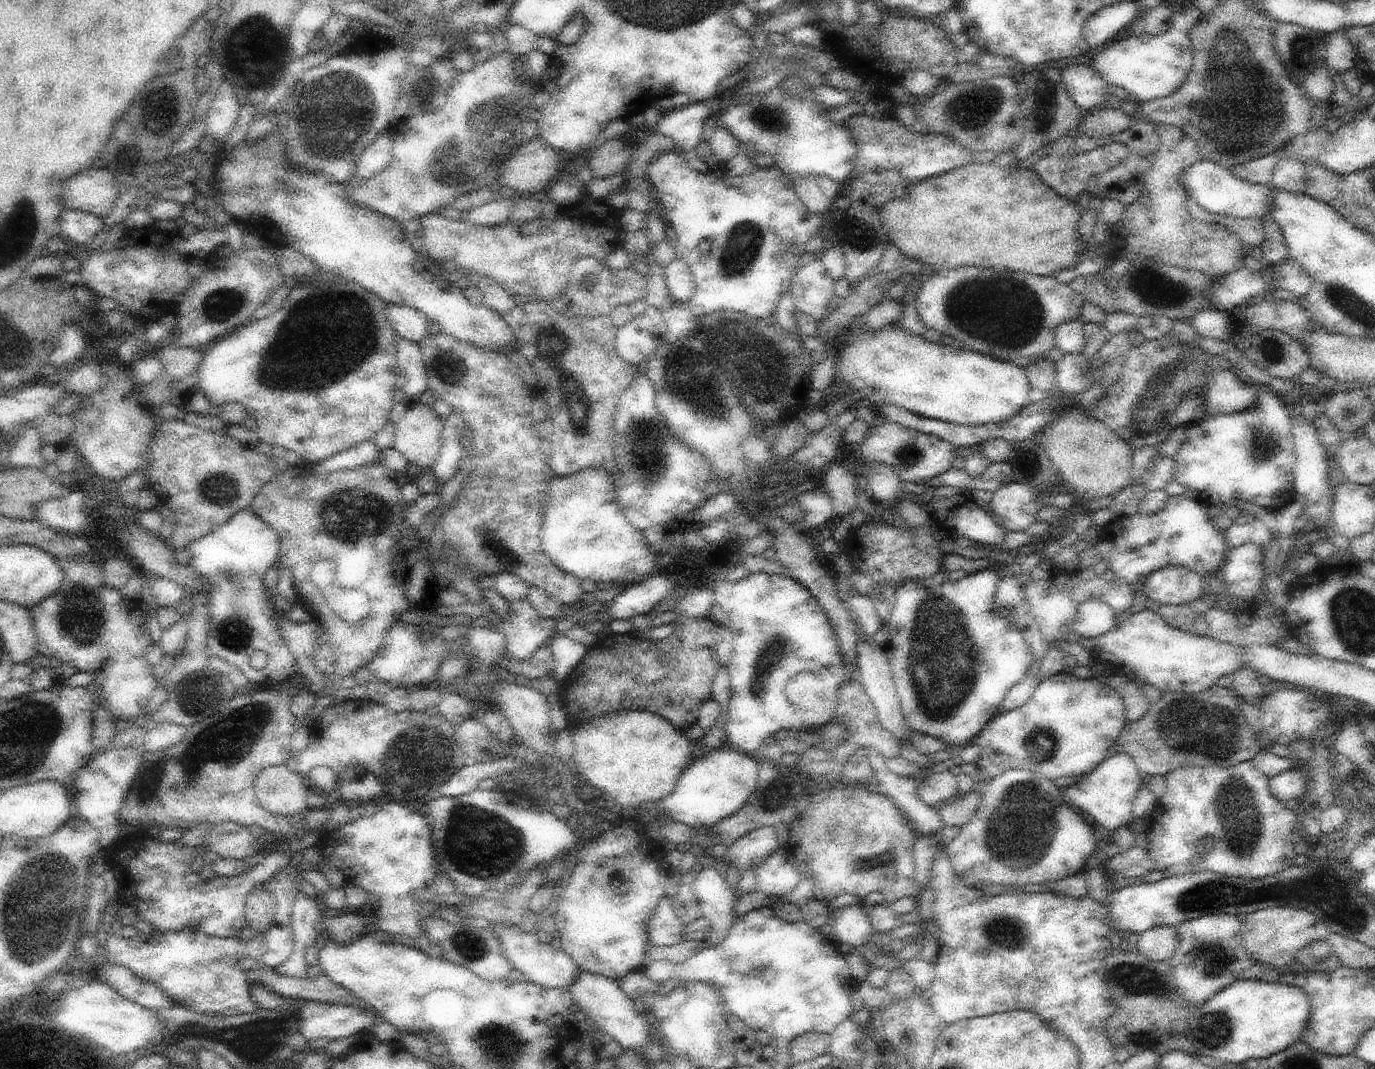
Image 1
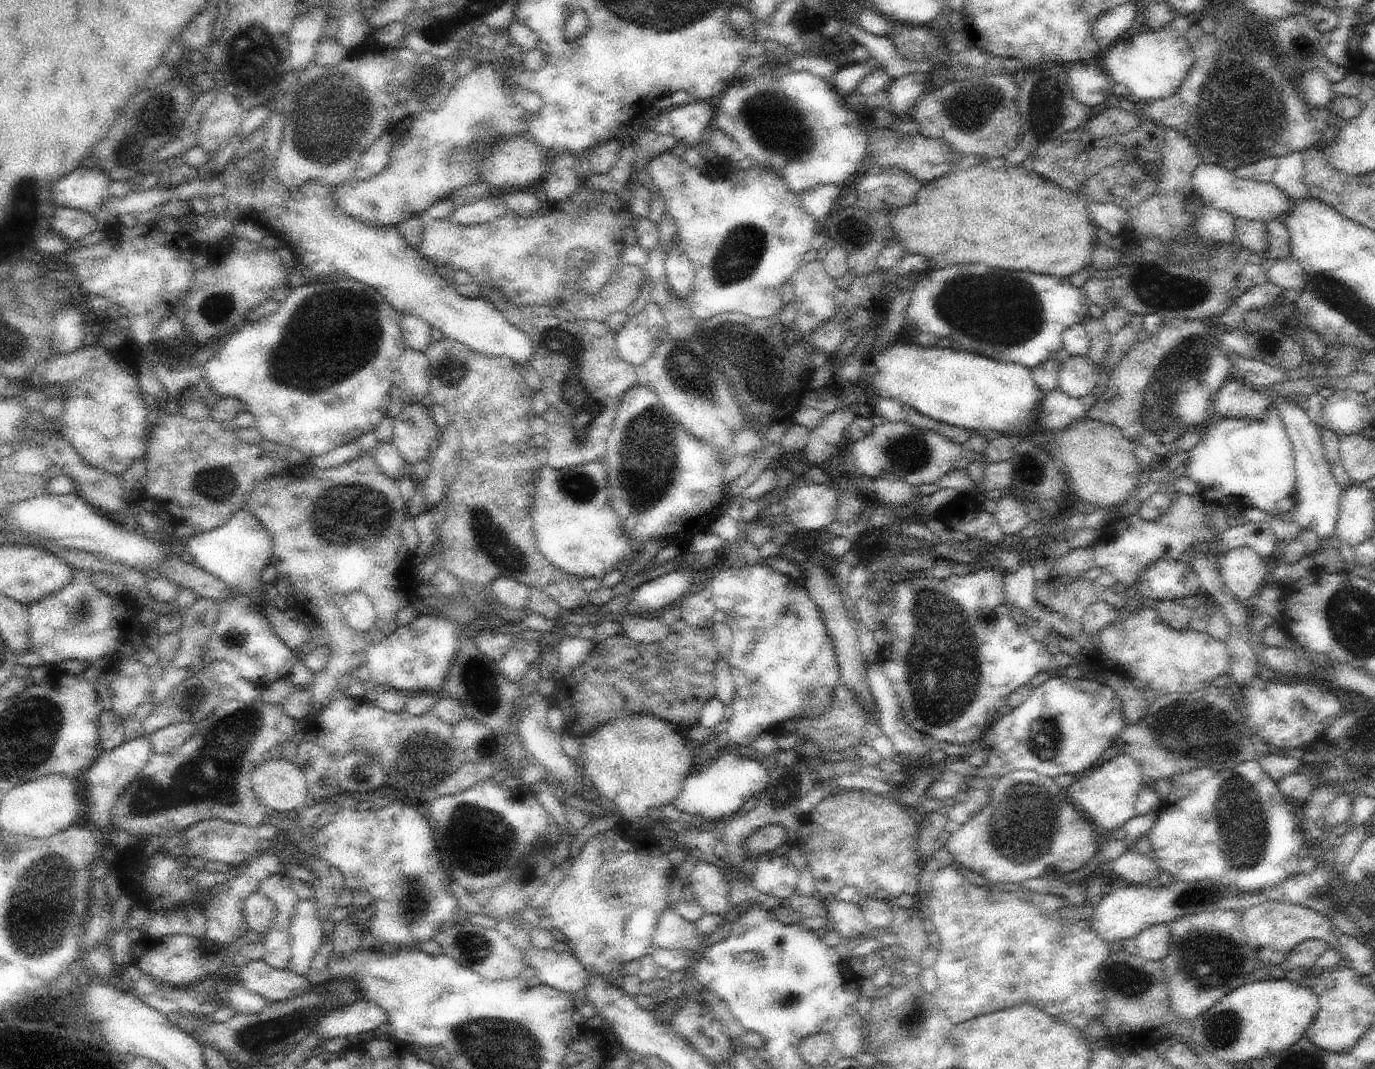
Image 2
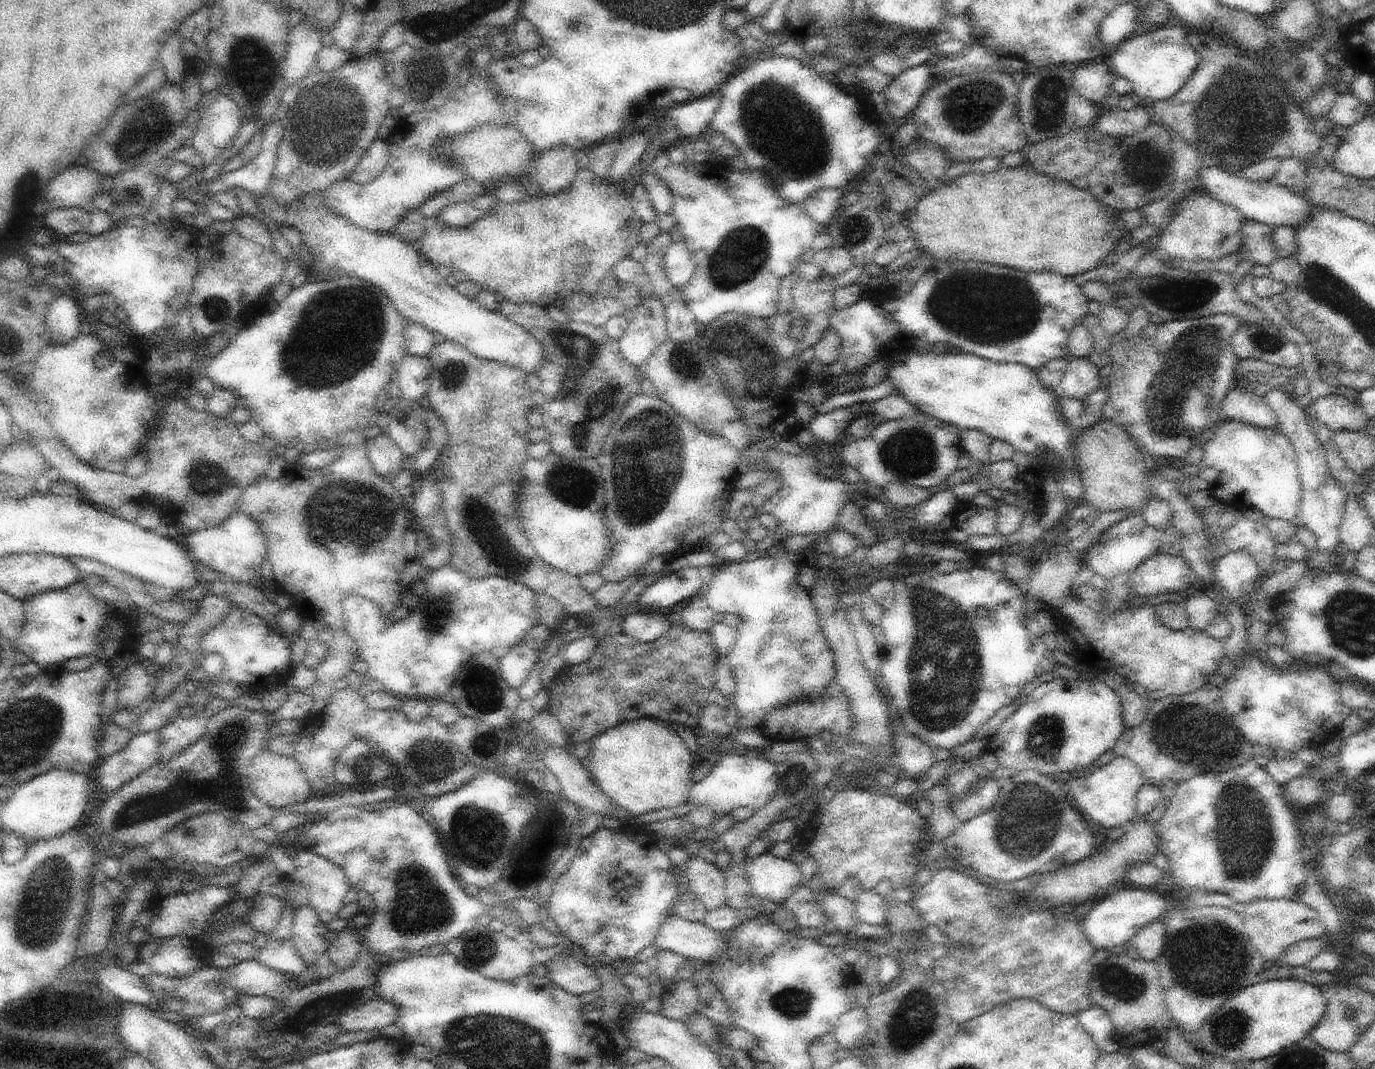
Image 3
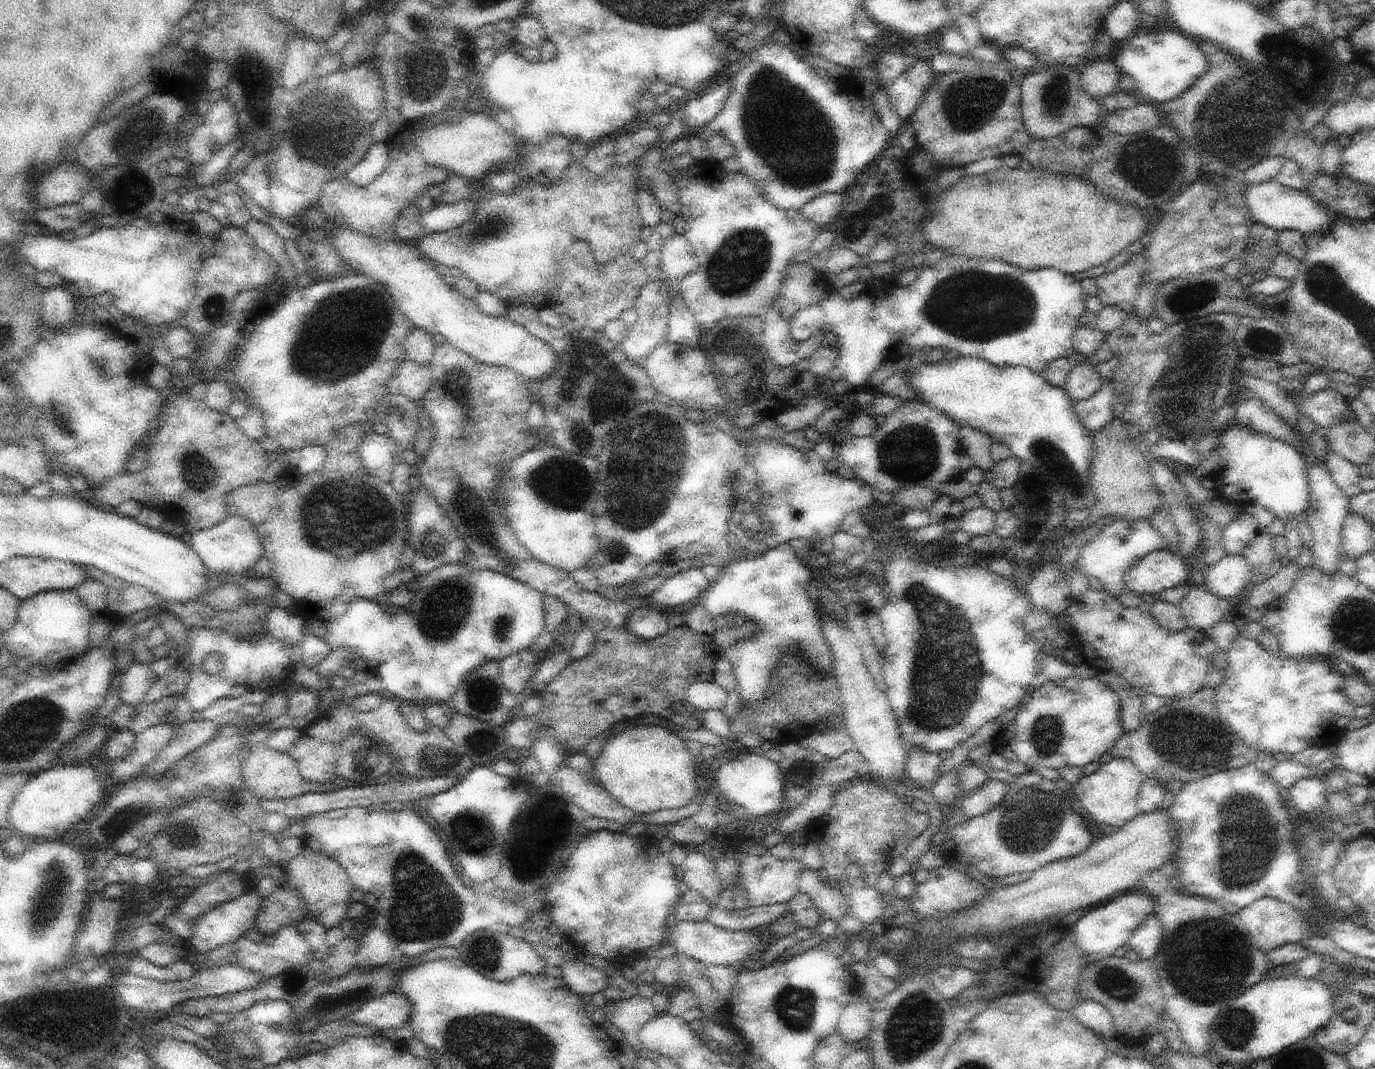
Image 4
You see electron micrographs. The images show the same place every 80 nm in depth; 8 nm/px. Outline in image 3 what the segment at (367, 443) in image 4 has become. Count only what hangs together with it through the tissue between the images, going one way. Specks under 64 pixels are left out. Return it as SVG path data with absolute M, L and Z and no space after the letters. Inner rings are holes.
M380 434L374 440L367 440L369 459L374 468L384 477L393 481L404 468L405 456L398 445L387 434Z

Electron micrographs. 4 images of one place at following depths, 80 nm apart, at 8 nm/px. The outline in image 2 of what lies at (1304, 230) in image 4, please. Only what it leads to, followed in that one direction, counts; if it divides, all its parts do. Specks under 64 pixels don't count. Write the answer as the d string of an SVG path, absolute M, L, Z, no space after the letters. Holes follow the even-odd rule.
M1200 163L1193 174L1193 191L1201 203L1229 212L1246 220L1264 221L1282 219L1291 211L1293 200L1273 182L1265 183L1252 179L1241 179L1234 171L1220 164Z

